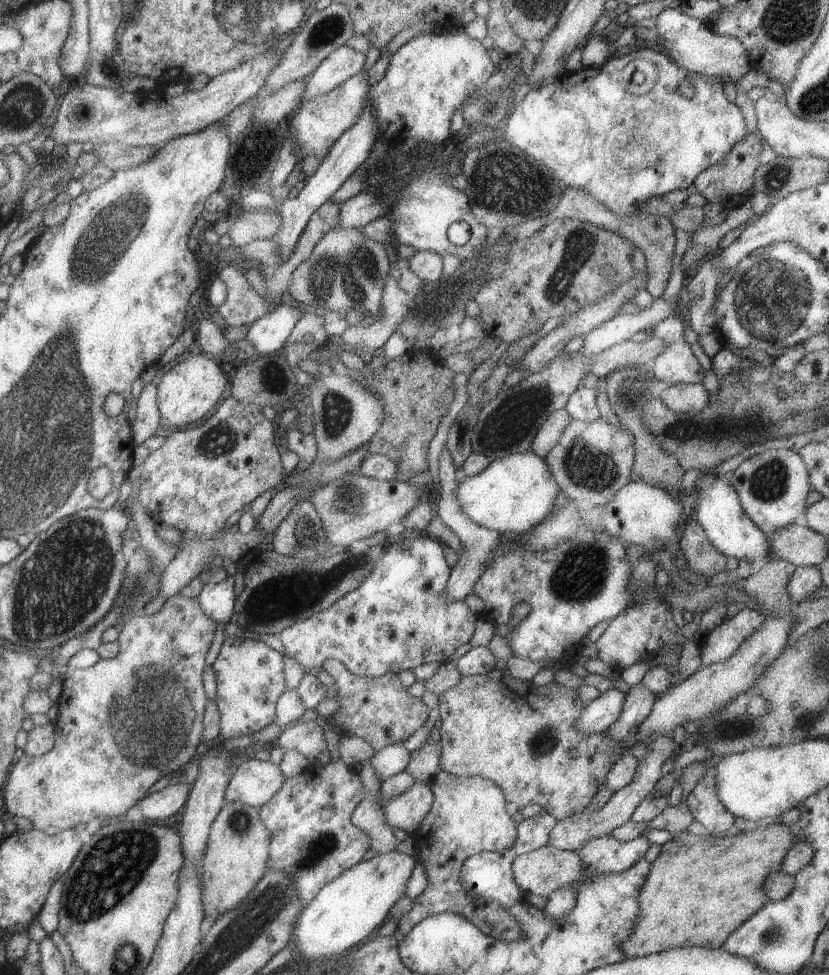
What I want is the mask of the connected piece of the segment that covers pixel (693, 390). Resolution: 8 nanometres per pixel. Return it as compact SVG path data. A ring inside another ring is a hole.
M679 383L668 385L661 391L659 399L673 412L696 412L707 406L707 391L701 383Z

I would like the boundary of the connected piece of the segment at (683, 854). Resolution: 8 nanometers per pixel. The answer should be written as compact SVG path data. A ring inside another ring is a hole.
M773 820L765 821L764 823L758 823L755 828L746 832L732 832L726 833L720 836L723 838L717 838L717 836L711 835L693 835L689 831L681 831L671 833L670 841L660 846L660 852L654 861L649 866L649 872L643 888L639 891L638 902L639 902L639 914L635 918L635 926L631 930L631 934L627 936L627 940L621 942L621 950L623 954L628 958L647 956L651 953L658 953L665 950L671 950L679 947L687 946L707 946L707 948L720 948L727 940L727 936L737 928L740 924L743 924L747 918L751 918L752 914L755 914L765 902L768 901L765 892L763 892L763 882L769 874L779 872L781 870L781 862L783 862L783 856L787 854L787 850L797 842L797 838L794 837L792 832L789 830L789 825L774 823Z

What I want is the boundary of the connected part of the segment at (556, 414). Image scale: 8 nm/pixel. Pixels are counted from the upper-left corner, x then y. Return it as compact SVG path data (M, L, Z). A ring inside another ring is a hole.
M564 408L557 409L549 414L543 424L539 426L535 438L532 438L530 450L543 459L547 451L555 446L560 433L563 432L563 428L567 426L567 422L571 419Z

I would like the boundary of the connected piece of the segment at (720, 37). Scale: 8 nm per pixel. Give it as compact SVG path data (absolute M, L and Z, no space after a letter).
M667 8L659 12L654 21L657 36L661 39L655 47L667 53L681 68L709 78L726 75L735 84L751 70L749 57L743 44L727 33L716 32L707 21L681 14L677 8Z

